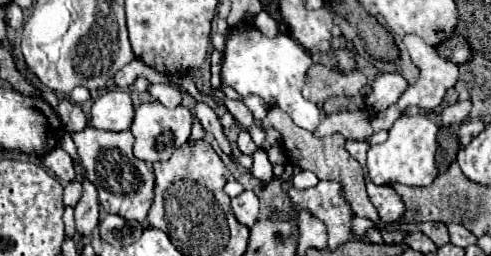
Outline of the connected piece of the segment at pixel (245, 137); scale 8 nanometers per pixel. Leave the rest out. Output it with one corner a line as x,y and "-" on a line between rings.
243,128
241,132
239,132
239,140
237,140
237,148
243,152
243,154
249,154
249,156
253,156
253,152
257,150
257,146
255,146
255,142
251,140
251,136
249,136
249,132

